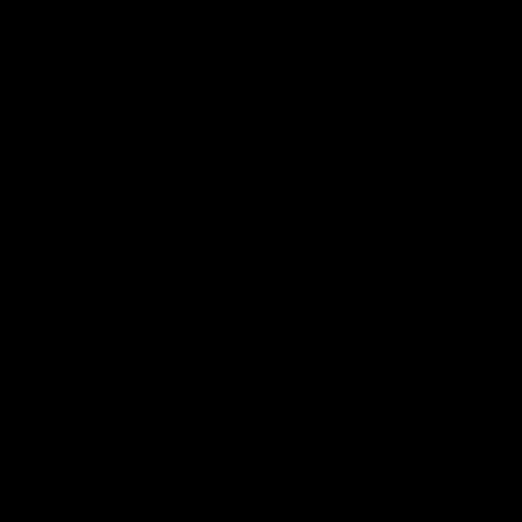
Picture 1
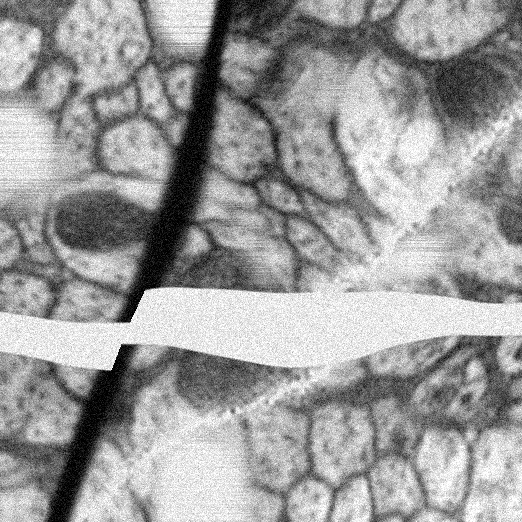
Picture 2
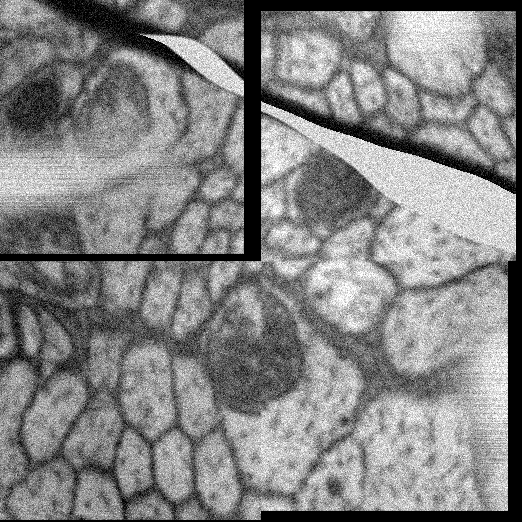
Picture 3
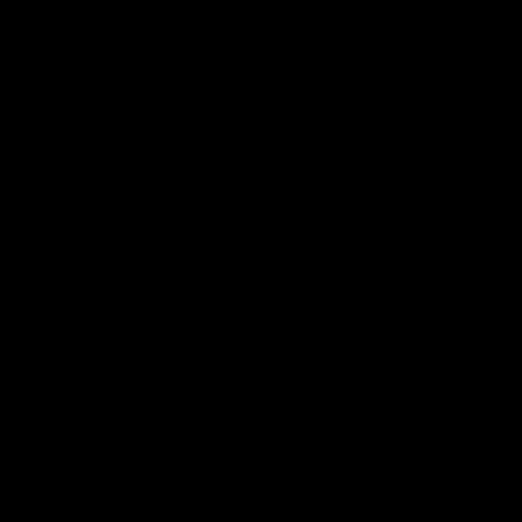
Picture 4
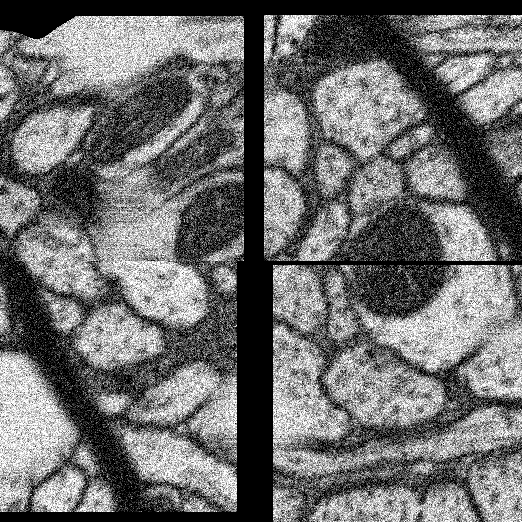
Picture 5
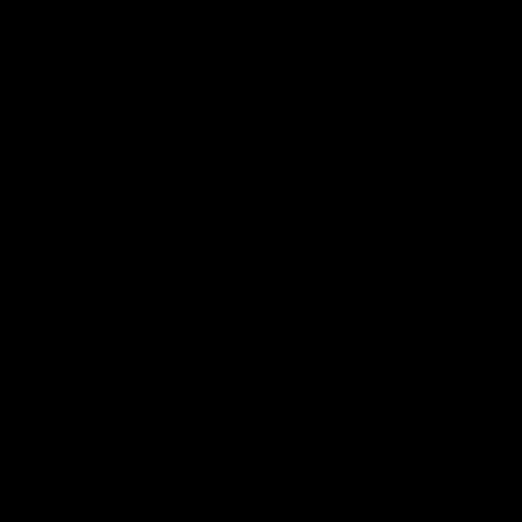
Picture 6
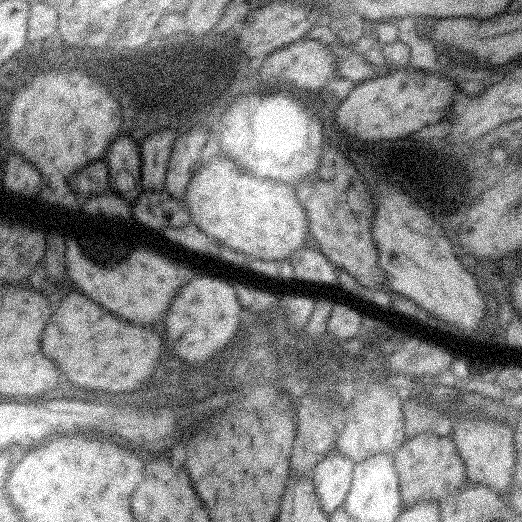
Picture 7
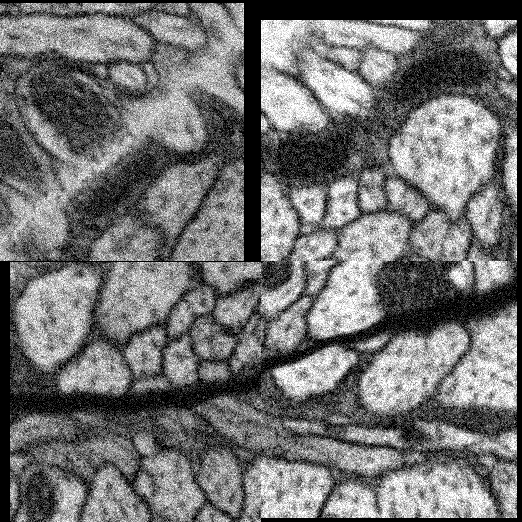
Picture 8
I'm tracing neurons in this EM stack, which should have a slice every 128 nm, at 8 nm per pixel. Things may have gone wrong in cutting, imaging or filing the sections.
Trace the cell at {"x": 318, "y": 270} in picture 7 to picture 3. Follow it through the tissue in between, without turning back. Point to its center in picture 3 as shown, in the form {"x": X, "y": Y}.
{"x": 220, "y": 185}

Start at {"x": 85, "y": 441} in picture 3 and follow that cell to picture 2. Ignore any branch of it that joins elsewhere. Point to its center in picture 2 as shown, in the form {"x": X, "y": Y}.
{"x": 391, "y": 486}

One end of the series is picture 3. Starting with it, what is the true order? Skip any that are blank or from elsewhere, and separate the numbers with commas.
3, 2, 7, 5, 8

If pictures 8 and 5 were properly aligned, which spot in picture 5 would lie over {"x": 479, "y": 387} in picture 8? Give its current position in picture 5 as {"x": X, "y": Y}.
{"x": 315, "y": 435}

